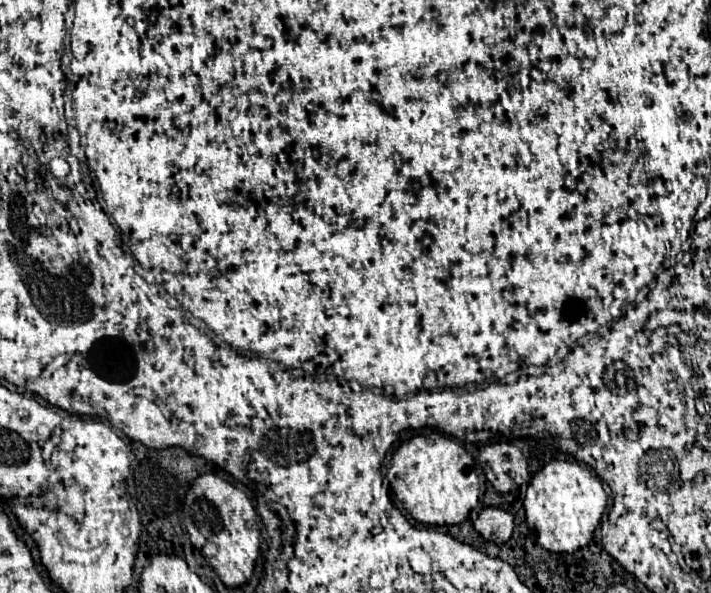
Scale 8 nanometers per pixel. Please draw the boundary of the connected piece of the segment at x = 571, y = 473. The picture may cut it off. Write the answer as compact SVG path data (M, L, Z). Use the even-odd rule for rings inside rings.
M551 461L529 481L523 507L527 523L537 529L539 545L555 553L573 553L589 545L607 509L607 501L609 497L601 481L585 465L577 461Z

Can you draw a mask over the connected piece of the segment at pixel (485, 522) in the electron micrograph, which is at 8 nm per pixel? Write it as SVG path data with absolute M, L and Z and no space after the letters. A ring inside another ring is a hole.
M485 507L473 523L483 539L505 543L512 536L514 520L509 512L499 507Z

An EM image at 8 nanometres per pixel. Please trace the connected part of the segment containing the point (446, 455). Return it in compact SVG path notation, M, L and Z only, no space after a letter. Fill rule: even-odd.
M437 431L427 435L417 435L403 443L391 459L391 467L387 471L387 479L395 497L405 505L409 515L425 525L457 525L463 523L469 513L479 505L480 480L475 473L473 457L451 437L445 437Z

